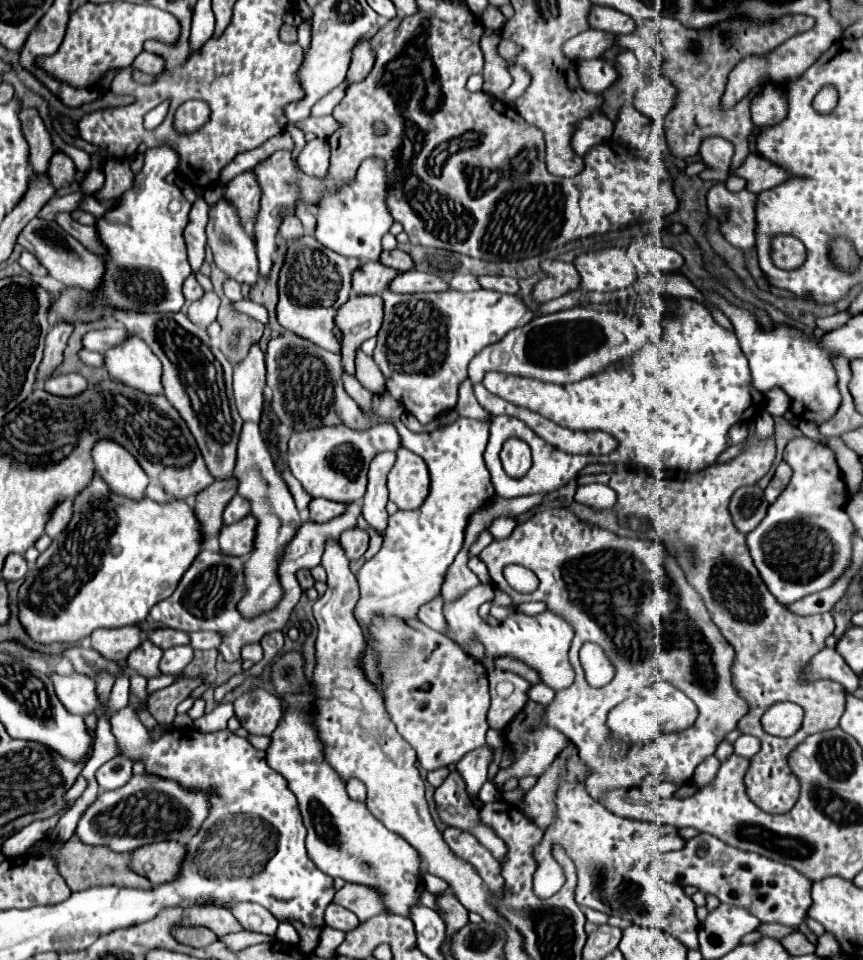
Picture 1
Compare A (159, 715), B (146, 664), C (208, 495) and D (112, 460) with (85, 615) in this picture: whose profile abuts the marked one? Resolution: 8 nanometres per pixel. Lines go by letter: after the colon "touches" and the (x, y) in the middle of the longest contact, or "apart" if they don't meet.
A: apart
B: apart
C: touches (198, 520)
D: touches (116, 491)

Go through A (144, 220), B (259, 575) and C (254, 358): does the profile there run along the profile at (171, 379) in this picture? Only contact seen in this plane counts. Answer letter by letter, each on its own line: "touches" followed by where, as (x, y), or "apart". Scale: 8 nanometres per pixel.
A: touches (146, 312)
B: touches (236, 447)
C: touches (234, 395)

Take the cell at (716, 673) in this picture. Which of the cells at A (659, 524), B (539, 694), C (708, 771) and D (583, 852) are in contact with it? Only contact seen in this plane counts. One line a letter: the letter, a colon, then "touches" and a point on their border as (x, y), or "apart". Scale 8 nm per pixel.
A: touches (711, 619)
B: touches (552, 699)
C: touches (698, 765)
D: touches (588, 791)

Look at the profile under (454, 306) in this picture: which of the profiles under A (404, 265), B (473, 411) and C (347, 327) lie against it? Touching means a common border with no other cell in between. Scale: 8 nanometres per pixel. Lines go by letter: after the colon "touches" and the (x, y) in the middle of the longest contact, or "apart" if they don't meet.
A: apart
B: touches (458, 393)
C: touches (383, 314)

